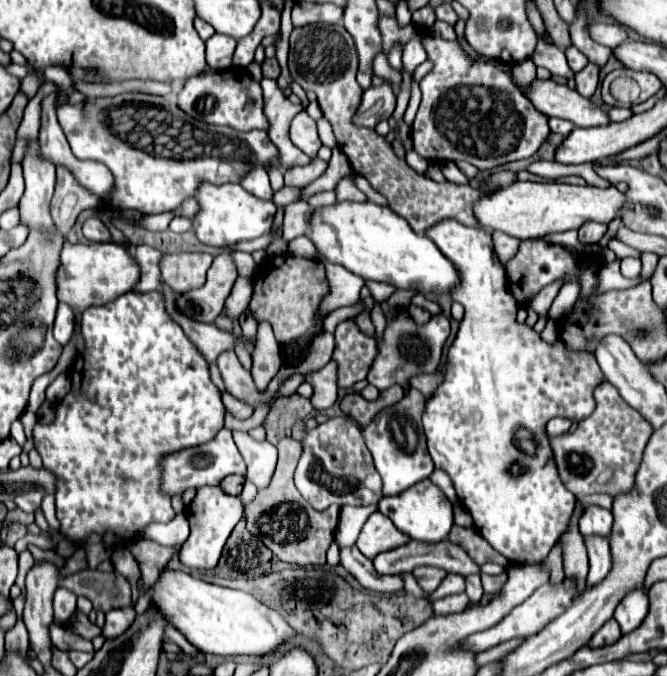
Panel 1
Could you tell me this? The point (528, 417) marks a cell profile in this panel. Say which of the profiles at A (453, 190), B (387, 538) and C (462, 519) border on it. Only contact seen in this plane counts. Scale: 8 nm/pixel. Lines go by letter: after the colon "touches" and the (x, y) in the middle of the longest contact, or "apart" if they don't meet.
A: touches (454, 221)
B: apart
C: touches (468, 511)

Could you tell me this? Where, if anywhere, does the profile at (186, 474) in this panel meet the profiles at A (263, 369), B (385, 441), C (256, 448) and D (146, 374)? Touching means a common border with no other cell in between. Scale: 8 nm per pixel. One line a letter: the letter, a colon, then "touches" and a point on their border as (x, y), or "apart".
A: apart
B: apart
C: touches (244, 461)
D: touches (176, 452)

